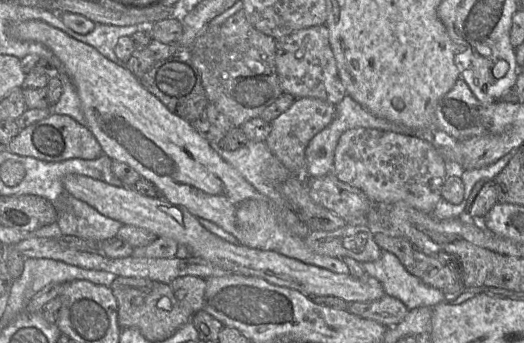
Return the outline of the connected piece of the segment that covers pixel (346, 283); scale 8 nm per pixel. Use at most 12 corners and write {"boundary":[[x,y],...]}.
{"boundary":[[79,174],[66,194],[227,273],[347,303],[385,295],[275,251],[229,243],[183,206]]}

